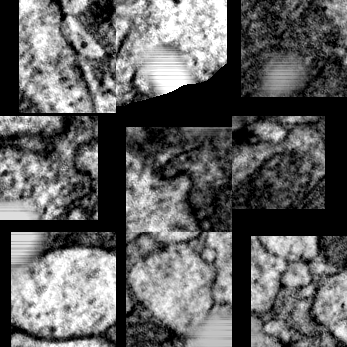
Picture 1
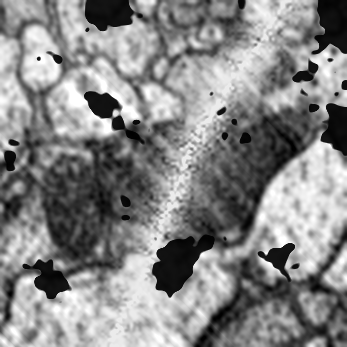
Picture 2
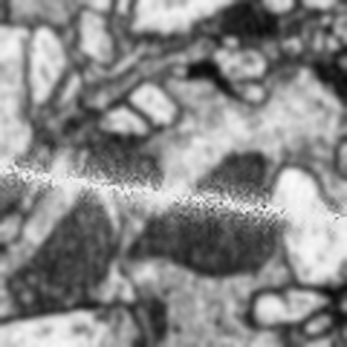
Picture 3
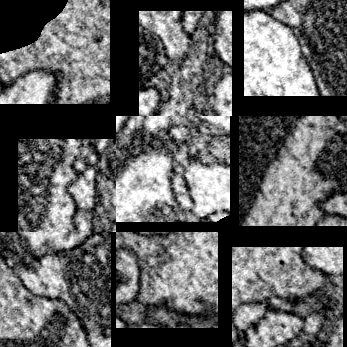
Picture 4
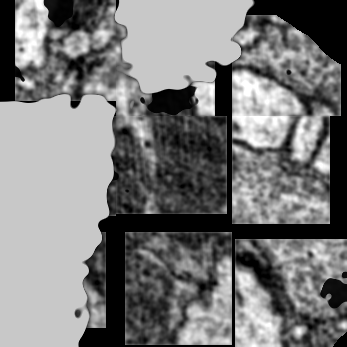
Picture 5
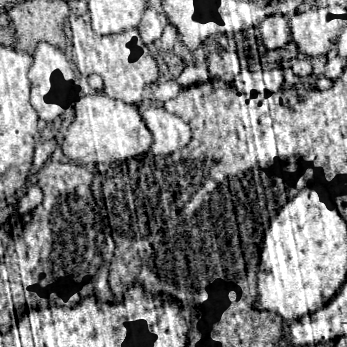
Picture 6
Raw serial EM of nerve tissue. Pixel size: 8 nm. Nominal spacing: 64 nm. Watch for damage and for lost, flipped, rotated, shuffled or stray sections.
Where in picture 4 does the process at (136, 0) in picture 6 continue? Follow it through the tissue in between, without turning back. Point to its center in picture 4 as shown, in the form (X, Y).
(218, 186)

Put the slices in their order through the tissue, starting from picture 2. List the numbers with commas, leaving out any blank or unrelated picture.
2, 1, 6, 5, 3, 4

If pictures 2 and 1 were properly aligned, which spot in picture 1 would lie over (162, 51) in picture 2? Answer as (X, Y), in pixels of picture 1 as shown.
(266, 318)

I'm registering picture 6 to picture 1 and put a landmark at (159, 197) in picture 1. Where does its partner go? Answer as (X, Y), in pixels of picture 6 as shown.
(131, 307)

